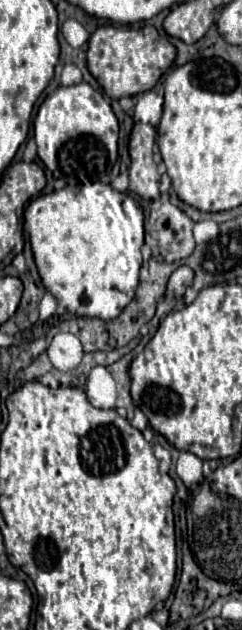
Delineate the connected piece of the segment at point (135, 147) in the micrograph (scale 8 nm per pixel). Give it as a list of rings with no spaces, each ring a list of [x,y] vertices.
[[[134,124],[130,134],[130,192],[142,200],[160,198],[160,174],[154,162],[156,130],[147,124]]]

